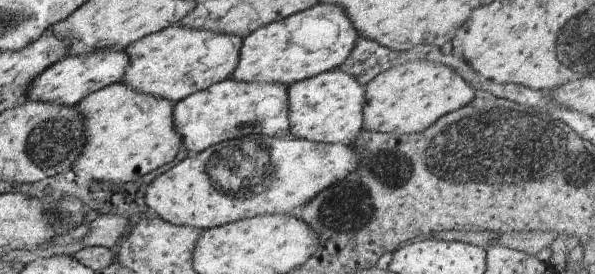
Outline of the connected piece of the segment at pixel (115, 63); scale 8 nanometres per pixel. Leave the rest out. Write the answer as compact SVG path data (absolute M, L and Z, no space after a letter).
M93 51L82 55L66 54L61 60L54 62L42 70L29 84L26 98L29 102L40 101L66 107L75 107L88 94L102 89L111 83L119 82L128 57L123 51Z

